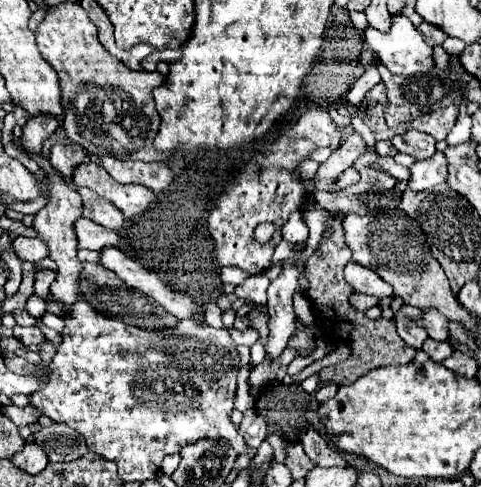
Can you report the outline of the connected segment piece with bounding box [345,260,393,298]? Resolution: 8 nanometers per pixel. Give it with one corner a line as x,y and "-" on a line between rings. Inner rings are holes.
353,260
345,266
345,280
359,294
371,294
377,298
385,298
385,296
393,294
391,286
387,282
383,282
381,276
377,276
373,270
369,270

